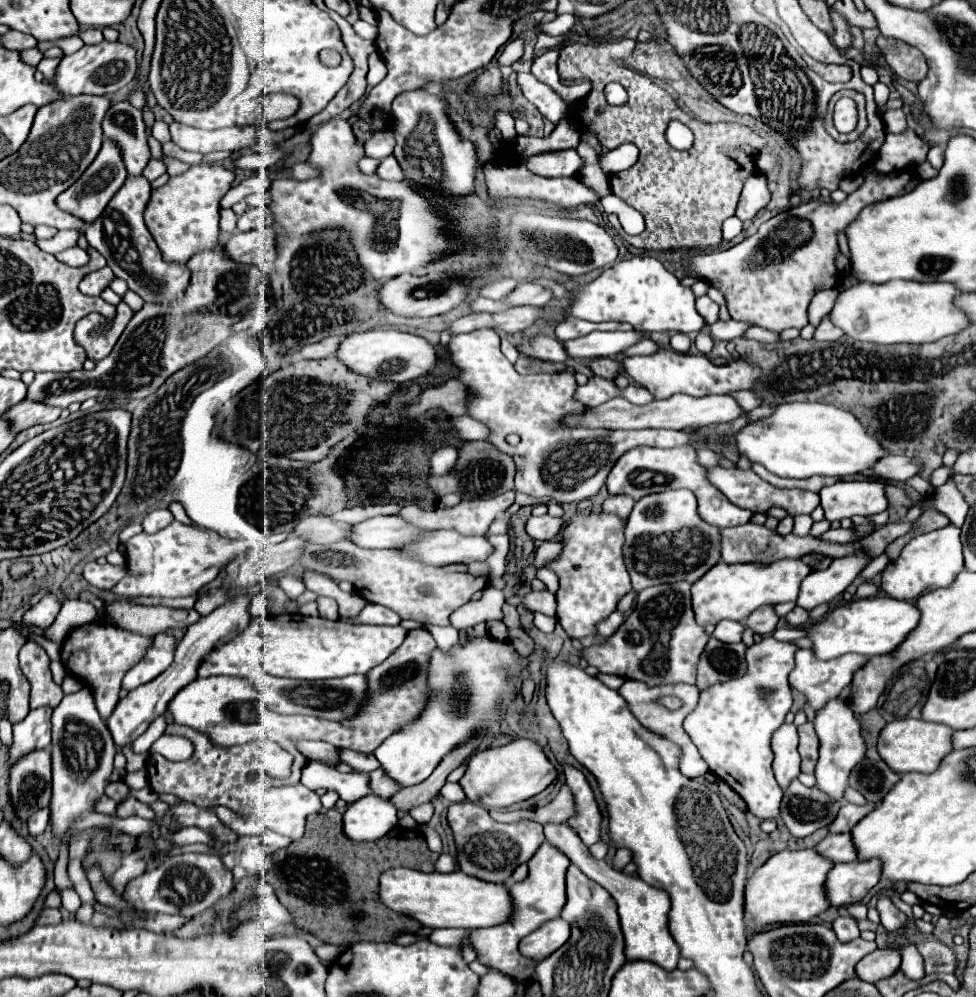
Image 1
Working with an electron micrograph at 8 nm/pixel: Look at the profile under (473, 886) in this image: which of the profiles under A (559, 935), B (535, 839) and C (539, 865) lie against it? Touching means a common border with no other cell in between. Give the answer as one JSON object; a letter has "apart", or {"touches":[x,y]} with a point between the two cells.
{"A":"apart","B":{"touches":[480,878]},"C":{"touches":[507,918]}}

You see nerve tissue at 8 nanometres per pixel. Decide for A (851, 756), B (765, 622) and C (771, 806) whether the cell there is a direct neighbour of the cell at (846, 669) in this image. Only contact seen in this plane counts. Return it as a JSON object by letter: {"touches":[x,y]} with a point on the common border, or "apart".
{"A":{"touches":[826,703]},"B":"apart","C":{"touches":[792,669]}}

